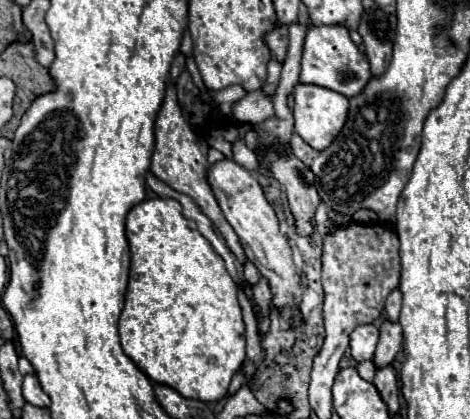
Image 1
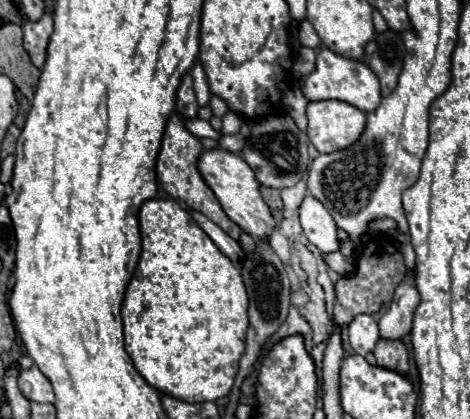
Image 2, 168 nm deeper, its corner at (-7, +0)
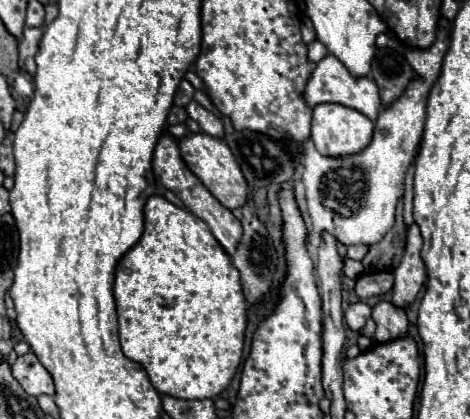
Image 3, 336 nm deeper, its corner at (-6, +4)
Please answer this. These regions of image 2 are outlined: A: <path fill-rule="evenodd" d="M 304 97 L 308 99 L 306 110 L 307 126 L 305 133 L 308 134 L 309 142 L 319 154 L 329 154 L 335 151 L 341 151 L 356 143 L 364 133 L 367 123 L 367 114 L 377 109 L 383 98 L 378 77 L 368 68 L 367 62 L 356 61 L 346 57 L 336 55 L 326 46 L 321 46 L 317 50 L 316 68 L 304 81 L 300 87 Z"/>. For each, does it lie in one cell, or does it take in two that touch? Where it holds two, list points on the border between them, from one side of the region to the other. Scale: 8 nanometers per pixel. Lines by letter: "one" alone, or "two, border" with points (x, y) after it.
A: two, border (309, 102), (325, 99), (343, 100), (366, 114)

